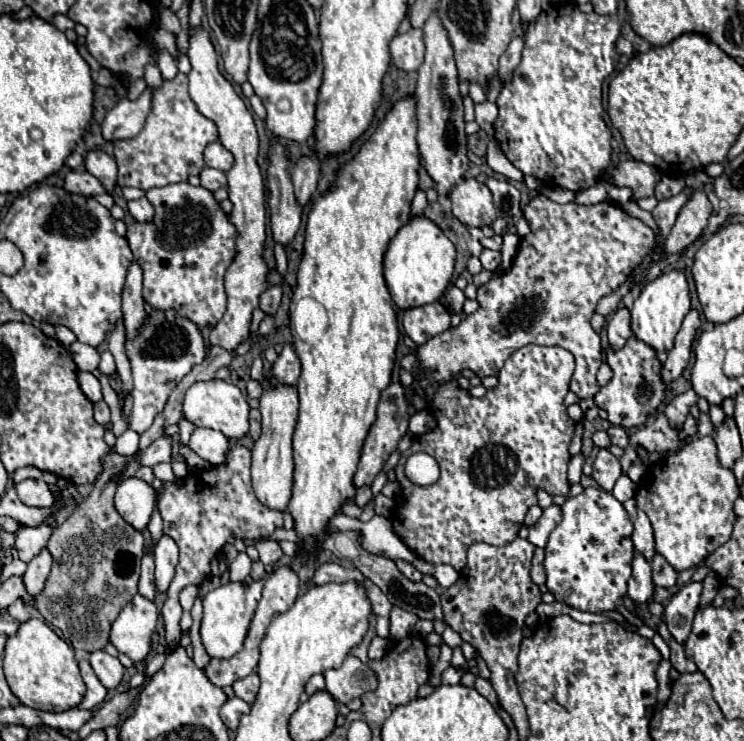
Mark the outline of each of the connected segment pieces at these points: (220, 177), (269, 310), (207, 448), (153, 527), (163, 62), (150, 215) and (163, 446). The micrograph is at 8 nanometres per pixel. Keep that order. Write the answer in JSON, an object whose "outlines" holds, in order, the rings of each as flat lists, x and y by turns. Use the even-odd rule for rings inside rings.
{"outlines":[[[204,168,200,172,200,180,202,180,202,186,210,192,216,192,220,188,226,188,226,174,220,172,220,170,214,170,214,168]],[[276,284,276,286,270,286,268,292,264,292,264,296,260,296,260,310,264,314,270,314,274,316,278,306,280,306,280,300,282,300,282,286]],[[196,428,190,438,190,448,210,464,224,462,224,454,228,452,228,438,222,432,210,428]],[[154,510,152,518,150,518,150,524,148,524,148,532,152,536,152,546,156,546,156,542,162,538,162,520,160,520,160,514]],[[160,50,160,58,158,58,158,68,162,72,164,80,172,80,178,74,178,66,172,60,172,56,166,50]],[[146,198,128,202,128,210,130,210,130,214,132,214,138,222,152,222,152,220,154,220,154,208,152,208,152,204,150,204]],[[164,434,164,436,160,436,158,440,154,440,154,442,146,448,146,452,144,452,142,456,136,454,136,456,130,460,128,468,126,468,120,476,116,476,114,480,122,482,122,480,134,476,134,472,136,472,140,466,154,466,154,464,160,464,160,462,170,462,170,454,172,454,172,438]]]}

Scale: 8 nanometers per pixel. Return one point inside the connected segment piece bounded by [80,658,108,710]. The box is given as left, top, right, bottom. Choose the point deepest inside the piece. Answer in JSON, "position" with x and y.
{"position":[96,693]}

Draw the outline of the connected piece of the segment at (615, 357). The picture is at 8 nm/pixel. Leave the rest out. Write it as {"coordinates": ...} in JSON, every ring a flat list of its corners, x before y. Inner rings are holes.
{"coordinates":[[632,336,622,350,618,352,606,350,606,362,610,364,614,376,594,396,596,406,608,412,608,422,614,426,622,426,622,428,642,426,648,414,654,412,664,402,664,394,666,394,666,386,660,380,660,362,656,358,656,352,652,352,652,348,640,344,640,340]]}

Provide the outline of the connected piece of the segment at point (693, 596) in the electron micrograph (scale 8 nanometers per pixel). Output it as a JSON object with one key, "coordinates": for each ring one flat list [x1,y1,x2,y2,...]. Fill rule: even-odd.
{"coordinates":[[692,582,692,584,684,586,678,594,674,594,670,598,670,602,666,604,664,622,670,630,670,634,680,644,686,642,686,638,692,630,692,620,696,616,698,602,700,602,700,592,702,592,702,584]]}

